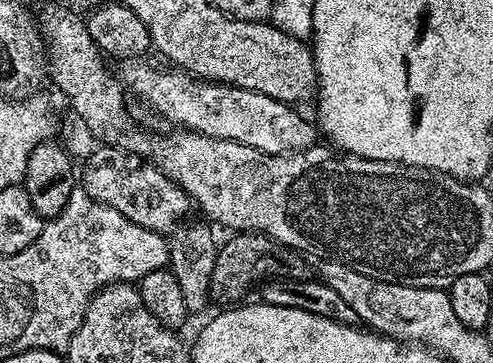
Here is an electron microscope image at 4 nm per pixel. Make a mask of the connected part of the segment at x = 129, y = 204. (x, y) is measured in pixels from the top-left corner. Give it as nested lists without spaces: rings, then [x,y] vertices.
[[[96,146],[84,164],[82,187],[90,198],[118,210],[130,222],[151,232],[171,233],[188,215],[190,201],[183,190],[162,170],[142,156],[135,156],[124,148],[115,146]]]

